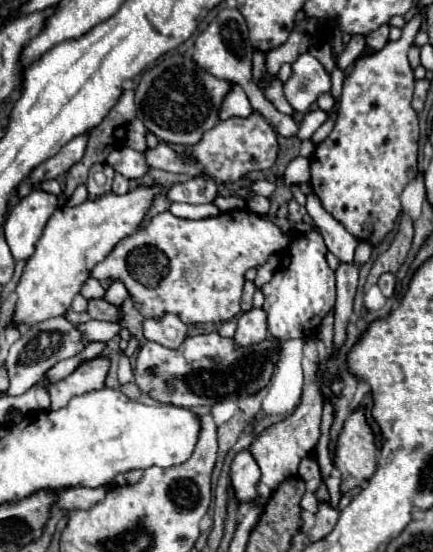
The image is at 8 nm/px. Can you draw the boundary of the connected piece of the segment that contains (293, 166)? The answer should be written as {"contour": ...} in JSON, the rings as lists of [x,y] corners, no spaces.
{"contour":[[[294,158],[286,172],[284,172],[284,182],[289,185],[299,185],[310,180],[310,160],[308,158]]]}

